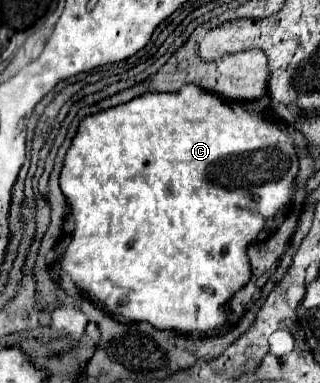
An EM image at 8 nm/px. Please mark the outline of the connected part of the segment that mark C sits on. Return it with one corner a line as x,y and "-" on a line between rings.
187,84
183,86
183,90
175,92
175,94
143,94
139,98
133,98
129,102
125,102
123,106
115,106
115,108
109,108
109,110
101,110
97,114
91,114
91,116
85,116
77,128
77,134
75,138
71,140
71,146
65,154
65,160
63,160
63,168
61,168
61,174
59,174
59,186
61,186
61,192
65,194
67,198
67,208
69,208
69,214
73,218
73,232
71,232
71,242
67,244
63,256
61,256
61,272
63,274
69,274
71,282
75,284
75,288
83,294
87,294
93,302
97,302
101,308
105,308
105,312
109,312
111,316
115,318
121,318
121,320
127,320
127,322
149,322
153,328
157,330
177,330
177,332
209,332
209,330
215,330
219,326
225,324
225,304
231,300
231,296
241,290
249,278
251,278
251,266
249,266
249,258
247,258
247,244
253,242
259,232
263,230
265,226
265,220
267,218
273,218
281,208
285,208
291,200
291,194
293,194
293,180
295,180
295,174
297,174
297,154
295,154
295,148
293,148
293,142
287,138
287,132
285,132
285,124
279,122
279,120
273,120
271,116
267,114
261,114
261,112
255,112
255,114
249,114
243,110
243,104
241,102
225,102
223,98
215,96
215,94
209,94
209,92
203,92
201,88
195,88
193,84

